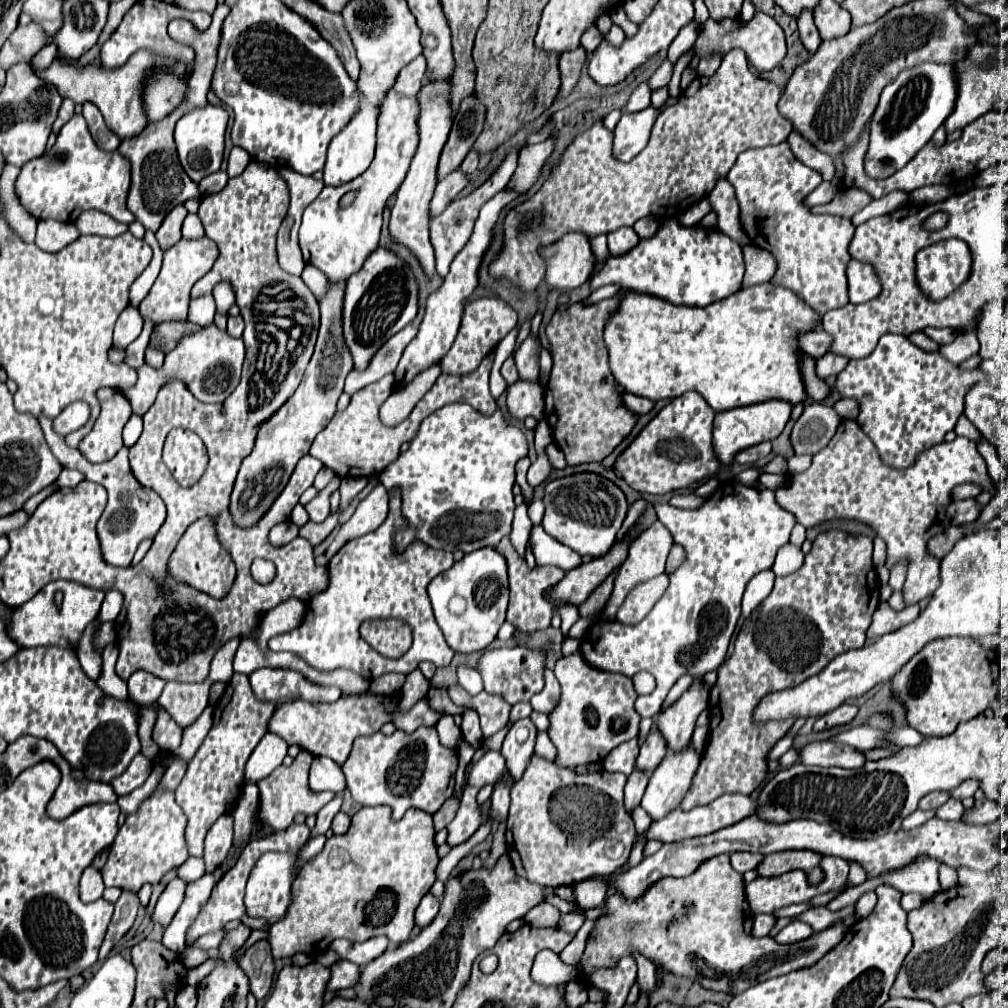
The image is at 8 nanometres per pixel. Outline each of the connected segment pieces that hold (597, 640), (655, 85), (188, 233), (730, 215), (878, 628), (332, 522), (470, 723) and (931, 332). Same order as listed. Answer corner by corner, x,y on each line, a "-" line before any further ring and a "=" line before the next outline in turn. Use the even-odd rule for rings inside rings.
737,480
723,482
717,490
693,510
673,508
669,504
655,504
659,522
671,532
673,542
683,546
685,560
683,564
669,574
669,586
659,602
651,608
651,612
635,626
627,626
621,622
599,620
595,622
581,640
581,654
585,662
603,672
619,672
627,678
633,678
637,672
651,672
657,680
657,688
649,696
639,696
635,702
635,710
641,718
653,718
659,712
669,688
683,674
691,674
693,678
703,678
707,672
717,670
727,654
731,634
741,616
741,598
747,582
761,570
769,570
775,562
777,550
789,542
789,534
795,526
795,516
791,512
783,512
779,504
775,504
775,496
771,490
749,488
=
665,60
665,62
661,64
661,68
659,68
659,70
649,78
649,82
647,82
649,88
651,88
651,92
667,86
669,80
671,80
671,72
673,72
673,66
671,66
669,60
=
189,214
182,224
182,237
186,239
203,238
205,232
203,232
203,224
199,220
197,214
=
725,178
713,188
713,192
709,194
709,200
713,204
713,210
717,212
717,218
719,218
717,226
727,236
733,236
733,238
737,238
737,240
741,240
745,244
747,236
743,234
741,224
739,224
739,208
737,208
735,192
733,192
731,184
=
881,602
877,612
873,614
873,624
867,630
867,638
879,638
883,634
895,632
901,626
915,620
915,616
917,616
917,604
911,604
905,610
895,612
887,602
=
333,514
333,516
329,516
329,518
327,518
325,522
321,522
321,524
307,522
305,526
299,528
299,536
305,538
305,540
309,540
311,546
319,546
319,544
331,534
331,530
339,524
339,522
337,522
337,516
339,516
339,514
=
467,708
467,710
465,710
465,714
463,714
461,734
463,734
463,740
465,740
465,742
469,742
475,750
479,750
479,748
481,748
483,734
481,734
481,728
479,728
479,716
475,716
475,712
471,712
469,708
=
925,328
923,332
925,332
931,340
935,340
937,344
941,344
941,346
955,340
955,330
951,330
951,328

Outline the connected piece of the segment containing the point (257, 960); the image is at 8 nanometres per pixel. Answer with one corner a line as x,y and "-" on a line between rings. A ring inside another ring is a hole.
261,940
253,944
251,948
245,950
245,954
239,958
239,966
247,974
251,982
251,992
257,1000
263,1000
273,984
273,974
275,974
275,964
271,956
271,946

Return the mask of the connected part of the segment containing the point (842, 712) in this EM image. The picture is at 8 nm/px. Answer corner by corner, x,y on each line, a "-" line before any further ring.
841,704
839,708
827,712
825,716
817,718
813,730
815,732
821,732
821,730
827,730
827,728
835,728
835,726
845,726
849,724
853,718
857,716
857,706
849,706
849,704

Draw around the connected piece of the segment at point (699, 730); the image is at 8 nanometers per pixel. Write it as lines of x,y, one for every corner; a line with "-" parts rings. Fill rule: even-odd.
697,726
695,728
695,732
693,732
693,738
691,738
691,742
695,744
695,750
701,754
703,752
703,748
705,748
705,742
707,742
707,726

